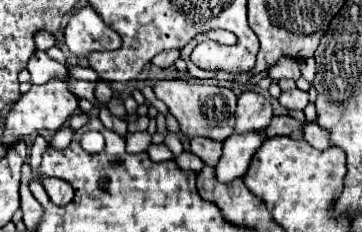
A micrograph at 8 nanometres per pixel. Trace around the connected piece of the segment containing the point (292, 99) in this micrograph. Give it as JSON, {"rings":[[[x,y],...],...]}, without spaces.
{"rings":[[[292,89],[292,91],[282,93],[278,97],[278,101],[286,109],[304,109],[308,105],[308,93],[306,91],[300,91],[300,89]]]}

